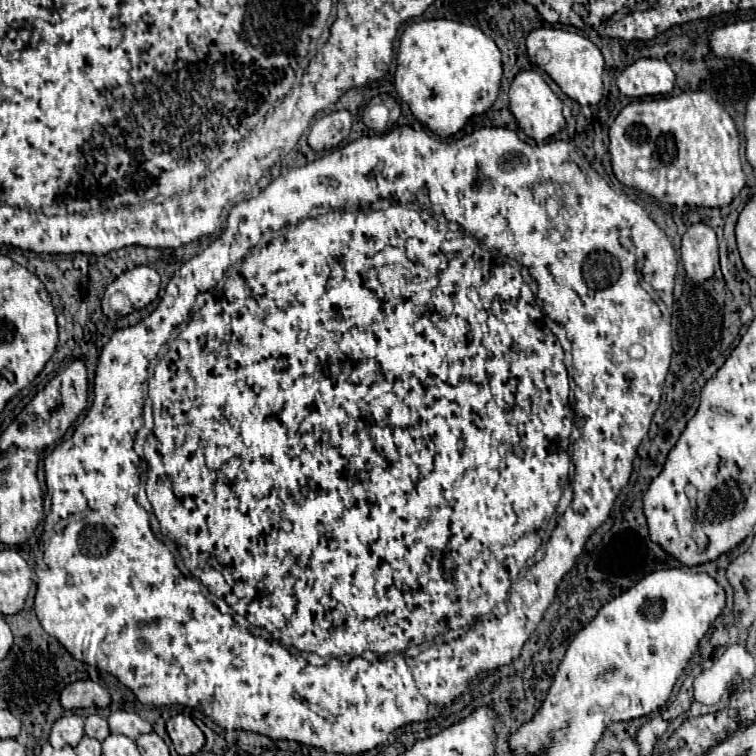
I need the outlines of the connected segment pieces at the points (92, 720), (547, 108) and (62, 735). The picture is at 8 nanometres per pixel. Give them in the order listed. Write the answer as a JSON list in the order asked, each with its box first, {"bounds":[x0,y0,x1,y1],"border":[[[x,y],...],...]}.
[{"bounds":[85,715,109,741],"border":[[[87,715],[85,719],[85,735],[95,737],[97,741],[103,741],[109,735],[109,725],[107,719],[103,719],[101,715]]]},{"bounds":[509,71,565,143],"border":[[[519,71],[517,73],[517,77],[511,83],[511,91],[509,91],[509,109],[515,115],[517,125],[525,131],[525,135],[535,139],[537,143],[545,141],[547,137],[559,133],[565,127],[565,117],[561,113],[563,103],[537,71]]]},{"bounds":[49,713,83,749],"border":[[[71,713],[71,715],[59,717],[59,719],[53,723],[49,743],[51,743],[55,749],[61,749],[63,745],[75,747],[81,737],[83,737],[83,719],[81,719],[79,715],[75,715],[75,713]]]}]

